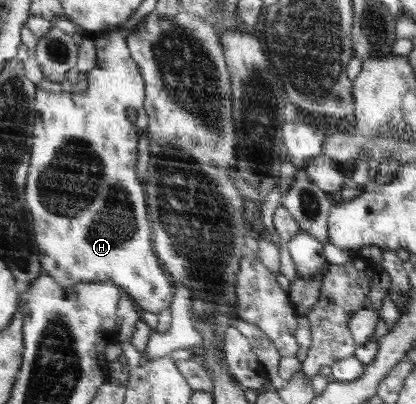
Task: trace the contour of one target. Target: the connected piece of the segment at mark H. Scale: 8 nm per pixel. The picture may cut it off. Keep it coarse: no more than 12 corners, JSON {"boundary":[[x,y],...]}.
{"boundary":[[125,33],[83,93],[35,90],[25,199],[43,273],[170,308]]}

